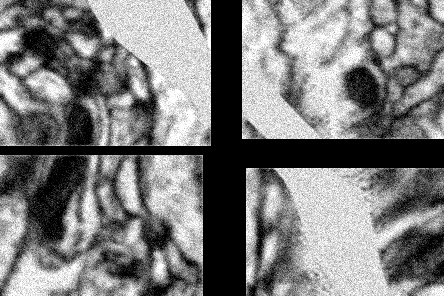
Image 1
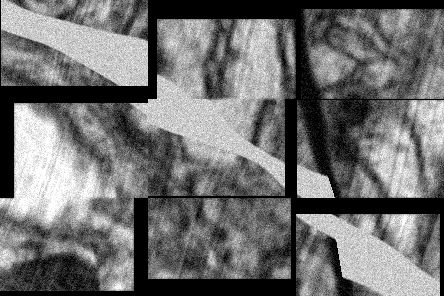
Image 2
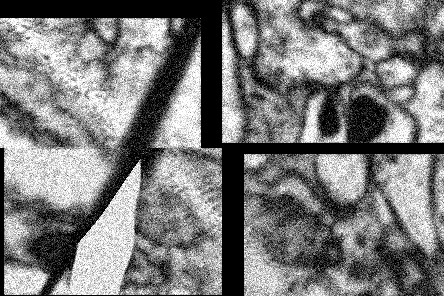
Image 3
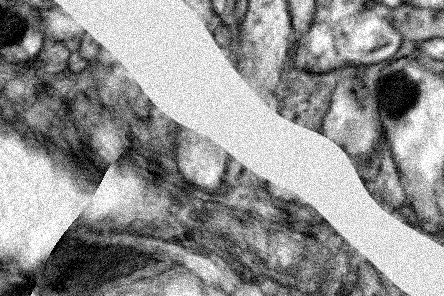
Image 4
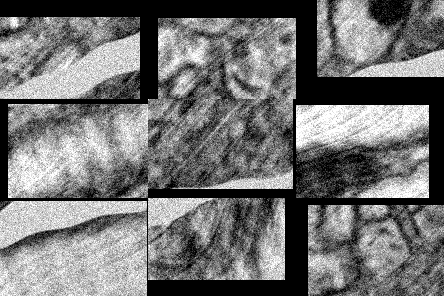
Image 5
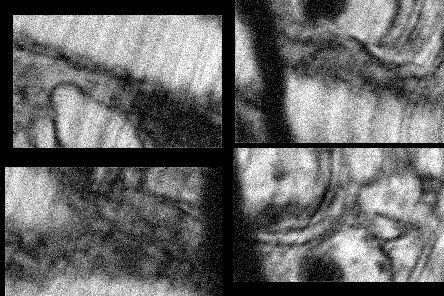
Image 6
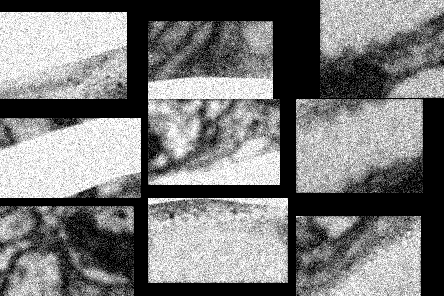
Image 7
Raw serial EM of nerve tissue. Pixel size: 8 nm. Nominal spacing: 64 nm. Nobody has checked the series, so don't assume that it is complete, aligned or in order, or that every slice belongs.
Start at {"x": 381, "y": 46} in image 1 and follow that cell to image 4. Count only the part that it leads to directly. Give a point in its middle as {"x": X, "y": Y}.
{"x": 85, "y": 83}

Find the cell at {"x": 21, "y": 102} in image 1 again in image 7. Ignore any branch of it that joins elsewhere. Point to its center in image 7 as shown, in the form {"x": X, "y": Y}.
{"x": 0, "y": 258}

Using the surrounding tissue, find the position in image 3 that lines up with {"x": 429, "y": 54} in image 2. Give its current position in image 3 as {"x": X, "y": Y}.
{"x": 434, "y": 53}

